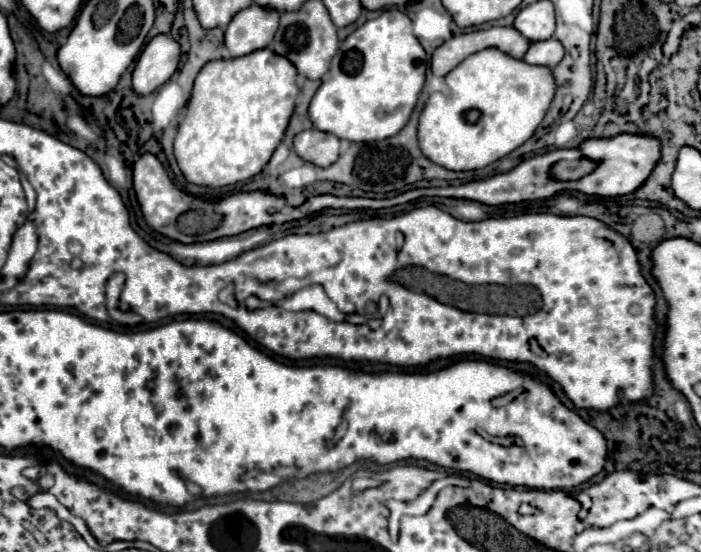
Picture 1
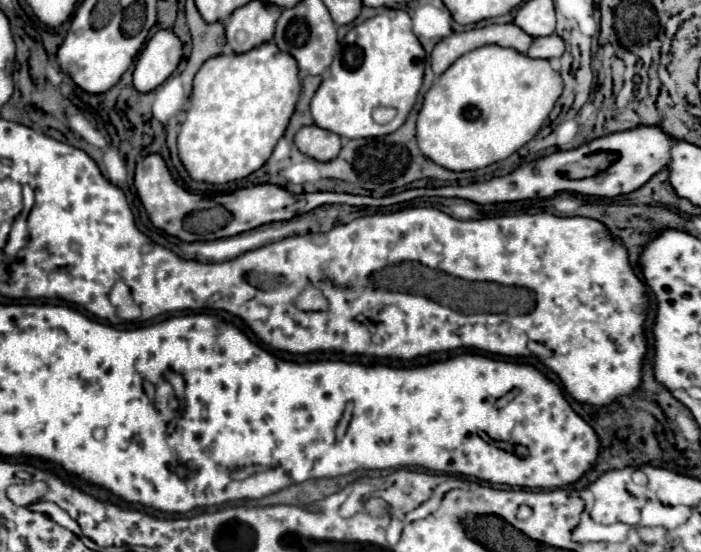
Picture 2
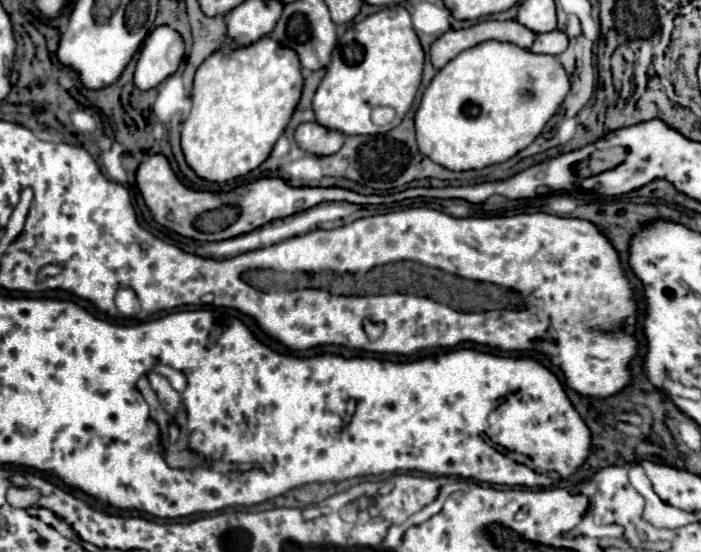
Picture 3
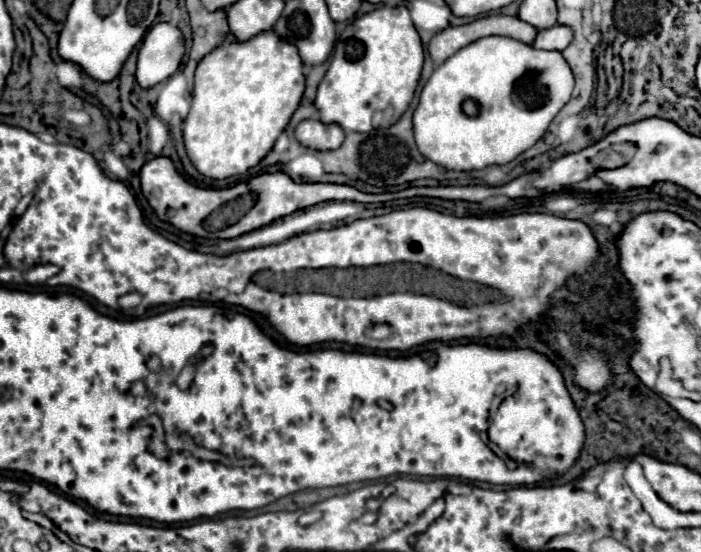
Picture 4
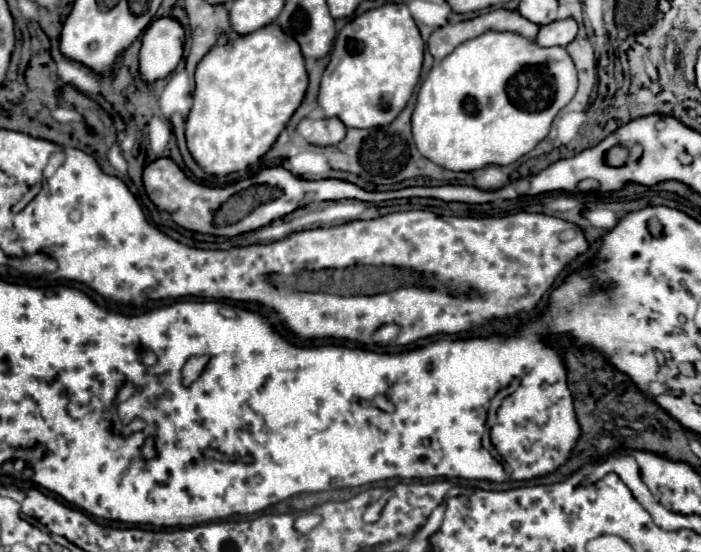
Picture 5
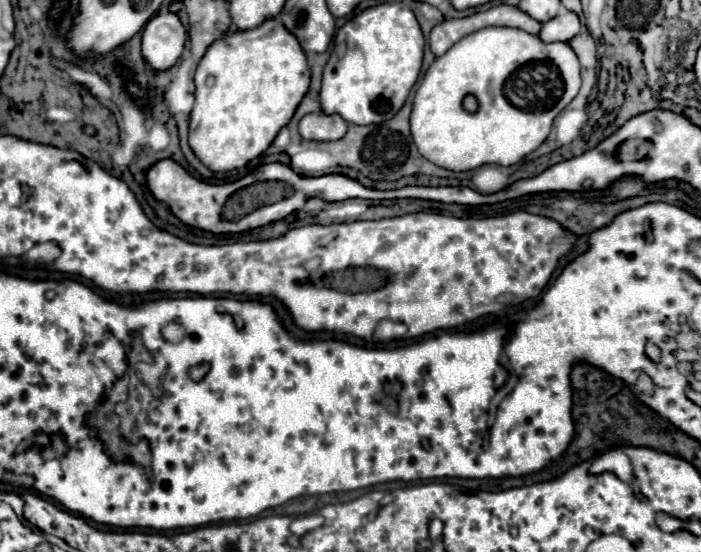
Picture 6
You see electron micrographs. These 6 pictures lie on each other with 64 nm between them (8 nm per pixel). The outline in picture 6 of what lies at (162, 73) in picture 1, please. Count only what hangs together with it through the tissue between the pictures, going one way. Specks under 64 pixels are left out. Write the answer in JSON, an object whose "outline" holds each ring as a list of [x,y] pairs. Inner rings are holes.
{"outline":[[[160,10],[142,32],[142,54],[156,70],[168,70],[176,64],[184,50],[186,30],[180,18],[170,10]]]}

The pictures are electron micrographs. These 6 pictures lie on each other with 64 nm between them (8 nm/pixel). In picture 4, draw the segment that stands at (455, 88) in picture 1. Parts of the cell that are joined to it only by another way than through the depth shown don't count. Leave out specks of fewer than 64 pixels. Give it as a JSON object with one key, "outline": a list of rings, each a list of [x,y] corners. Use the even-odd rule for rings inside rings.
{"outline":[[[486,36],[474,40],[472,44],[460,48],[452,54],[444,64],[440,64],[426,86],[420,92],[418,108],[414,110],[414,138],[418,150],[432,160],[434,164],[454,171],[471,171],[486,168],[492,164],[508,164],[528,148],[532,148],[548,130],[554,116],[566,106],[574,90],[574,74],[562,52],[558,50],[538,50],[532,44],[524,44],[510,36]],[[526,72],[536,72],[540,80],[544,80],[544,88],[548,88],[548,104],[544,108],[524,108],[516,96],[512,96],[512,84],[520,80]],[[464,100],[476,102],[476,114],[468,116],[462,106]]]}

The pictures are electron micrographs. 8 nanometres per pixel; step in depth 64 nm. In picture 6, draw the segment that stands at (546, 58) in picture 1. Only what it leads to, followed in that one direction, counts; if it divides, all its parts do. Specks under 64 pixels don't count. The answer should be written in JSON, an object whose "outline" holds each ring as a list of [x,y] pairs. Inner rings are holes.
{"outline":[[[566,12],[560,16],[554,16],[552,20],[542,24],[540,38],[544,42],[568,42],[572,36],[580,32],[580,20],[576,12]]]}

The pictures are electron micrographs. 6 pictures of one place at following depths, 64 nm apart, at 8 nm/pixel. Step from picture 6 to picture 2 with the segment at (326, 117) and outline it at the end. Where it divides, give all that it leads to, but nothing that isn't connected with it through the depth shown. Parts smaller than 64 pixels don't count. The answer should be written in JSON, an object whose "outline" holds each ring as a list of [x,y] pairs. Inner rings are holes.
{"outline":[[[314,124],[302,126],[296,132],[294,142],[302,154],[312,156],[320,162],[328,162],[328,160],[336,158],[340,152],[340,136],[334,132],[328,132],[324,128],[318,128]]]}

